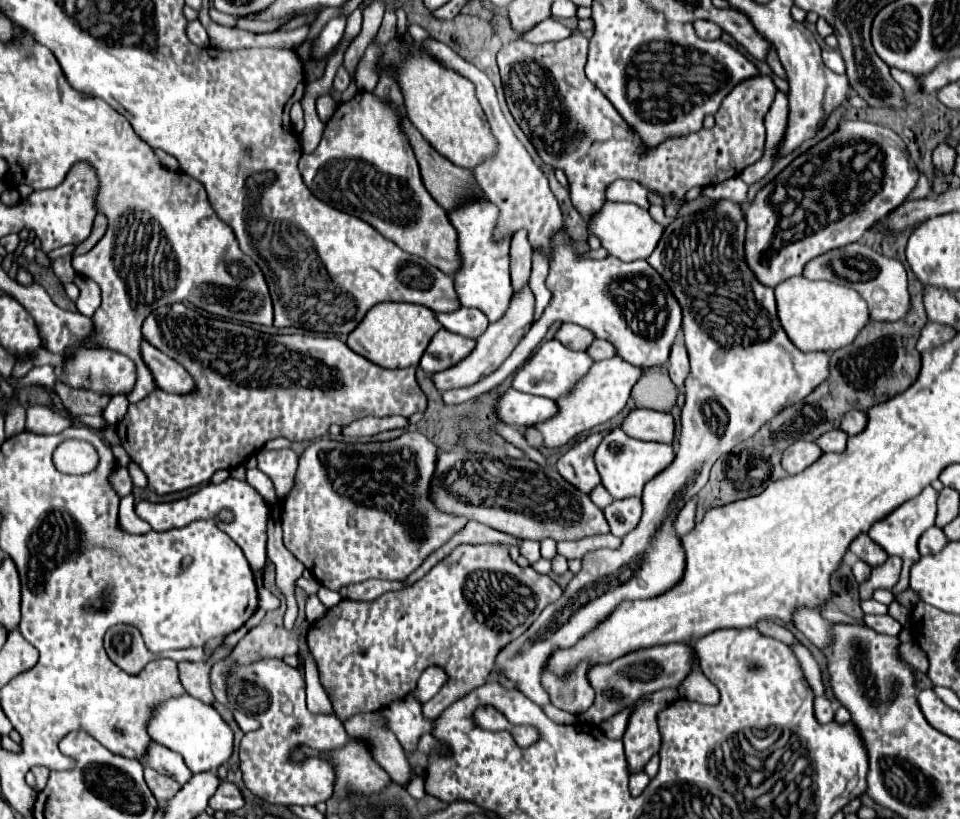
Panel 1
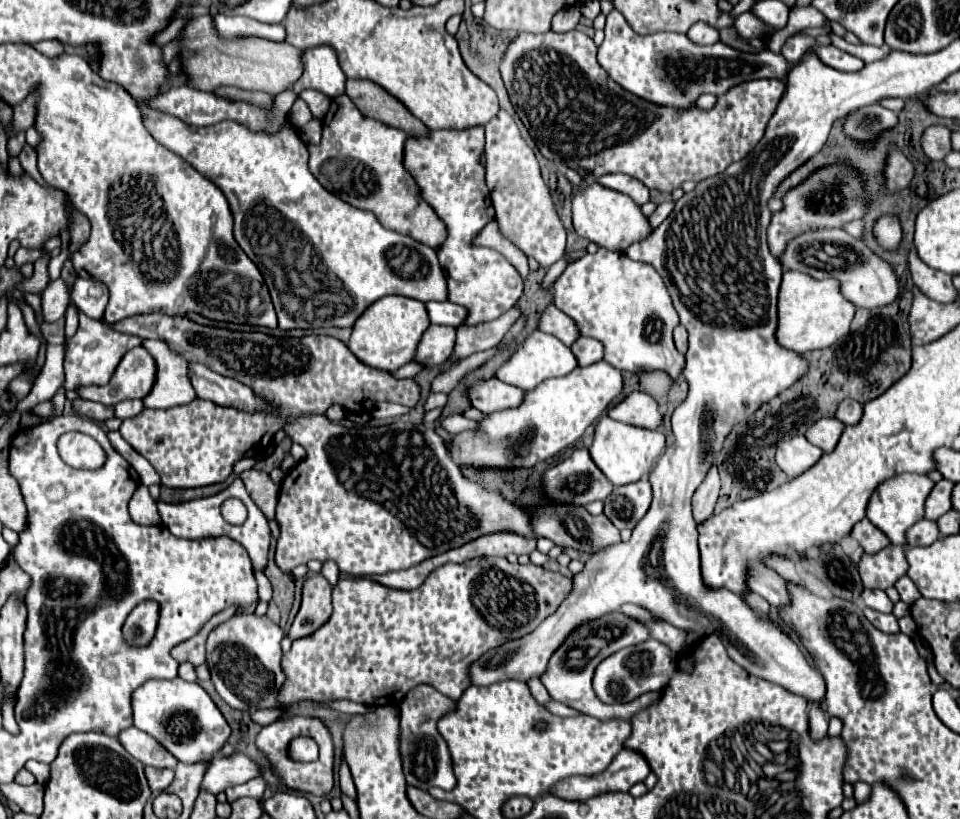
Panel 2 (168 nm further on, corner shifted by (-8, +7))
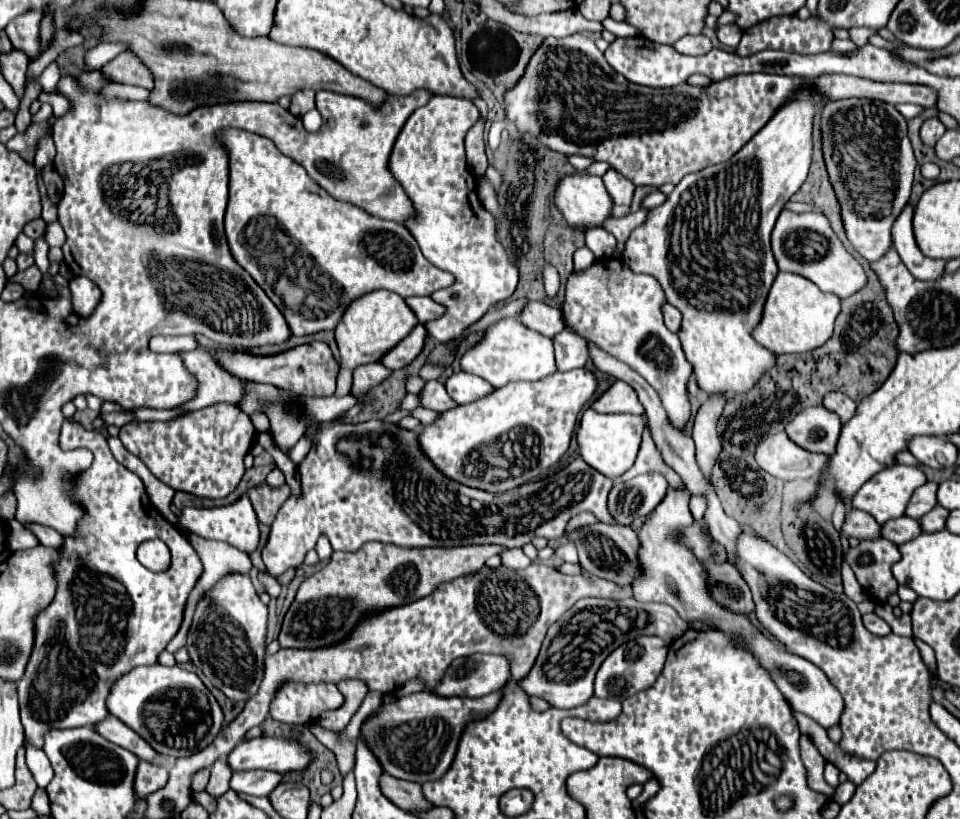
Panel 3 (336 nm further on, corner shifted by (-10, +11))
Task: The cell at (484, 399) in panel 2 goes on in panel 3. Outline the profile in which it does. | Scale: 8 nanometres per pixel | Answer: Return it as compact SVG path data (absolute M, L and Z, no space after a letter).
M456 373L456 375L448 377L446 391L450 393L450 397L456 403L466 405L466 403L478 401L478 399L494 393L496 389L488 381L484 381L482 377L476 377L470 373Z

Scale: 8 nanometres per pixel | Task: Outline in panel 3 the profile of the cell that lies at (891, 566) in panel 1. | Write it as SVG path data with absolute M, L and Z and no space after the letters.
M888 539L860 541L858 547L852 547L846 553L846 561L862 589L880 601L886 601L886 597L898 587L892 575L892 565L898 563L900 557L900 549Z

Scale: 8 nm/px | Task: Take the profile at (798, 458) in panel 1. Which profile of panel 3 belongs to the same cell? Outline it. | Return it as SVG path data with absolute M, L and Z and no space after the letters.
M769 433L756 447L756 461L770 475L790 481L818 477L824 471L828 457L802 449L786 433Z

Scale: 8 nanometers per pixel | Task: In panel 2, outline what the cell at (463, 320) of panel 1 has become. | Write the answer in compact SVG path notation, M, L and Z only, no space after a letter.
M428 301L426 311L430 315L430 323L436 323L436 325L458 327L466 319L466 309L450 301Z

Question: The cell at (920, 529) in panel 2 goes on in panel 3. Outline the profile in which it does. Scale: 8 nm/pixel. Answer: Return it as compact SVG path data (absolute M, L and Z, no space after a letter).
M904 515L896 521L888 521L888 525L882 525L882 533L886 539L894 541L896 545L902 545L920 535L920 521Z

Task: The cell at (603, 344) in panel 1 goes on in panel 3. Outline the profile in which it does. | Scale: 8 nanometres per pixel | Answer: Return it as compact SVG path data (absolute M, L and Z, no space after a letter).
M564 329L564 333L558 333L554 337L554 345L556 345L558 371L570 371L570 369L584 367L590 359L588 341L568 329Z

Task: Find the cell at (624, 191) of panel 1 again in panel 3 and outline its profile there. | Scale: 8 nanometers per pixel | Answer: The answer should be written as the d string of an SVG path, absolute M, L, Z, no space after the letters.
M608 169L602 179L604 179L608 193L612 193L612 199L616 201L616 205L632 203L634 189L636 189L636 185L632 185L632 181L628 181L622 173L616 173L616 169Z

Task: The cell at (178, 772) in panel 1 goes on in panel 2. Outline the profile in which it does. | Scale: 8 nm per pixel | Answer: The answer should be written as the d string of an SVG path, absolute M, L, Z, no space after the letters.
M136 727L124 729L124 733L118 733L118 741L142 765L168 767L168 769L176 769L176 765L178 765L178 761L176 761L174 755L170 755L158 741L154 741L154 737L142 733Z

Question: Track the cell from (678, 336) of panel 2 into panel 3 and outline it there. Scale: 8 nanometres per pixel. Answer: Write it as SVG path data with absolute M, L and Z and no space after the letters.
M664 305L664 323L668 329L672 329L672 333L678 333L682 323L682 313L672 305Z

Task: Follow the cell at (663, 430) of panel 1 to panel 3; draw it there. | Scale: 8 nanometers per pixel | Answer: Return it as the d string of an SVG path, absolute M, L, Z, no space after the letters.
M616 381L598 401L592 403L592 409L598 413L644 413L644 407L640 405L636 391L624 381Z

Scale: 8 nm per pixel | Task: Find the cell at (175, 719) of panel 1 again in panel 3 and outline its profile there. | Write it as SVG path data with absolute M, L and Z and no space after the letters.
M136 667L112 685L108 711L144 737L160 755L188 757L208 747L220 733L224 715L200 677L182 667Z

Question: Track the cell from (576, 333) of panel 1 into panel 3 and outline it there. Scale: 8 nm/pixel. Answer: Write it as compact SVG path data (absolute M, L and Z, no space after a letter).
M530 301L526 305L522 311L522 323L546 337L554 337L566 329L560 309L542 301Z

